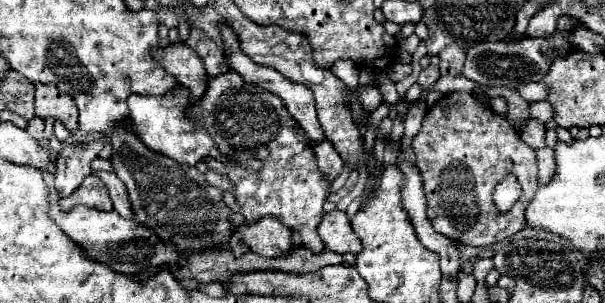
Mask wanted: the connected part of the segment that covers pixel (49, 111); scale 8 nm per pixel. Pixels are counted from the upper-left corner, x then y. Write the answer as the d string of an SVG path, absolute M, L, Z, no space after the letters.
M35 84L34 114L38 118L60 120L68 130L78 128L78 108L72 96L62 94L54 84Z

